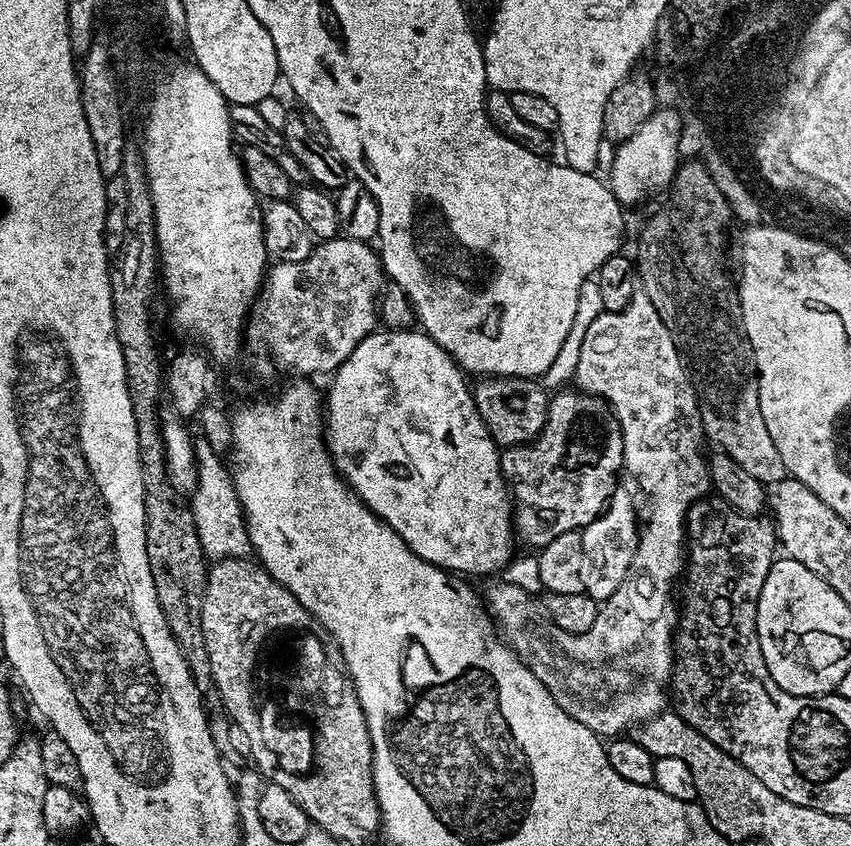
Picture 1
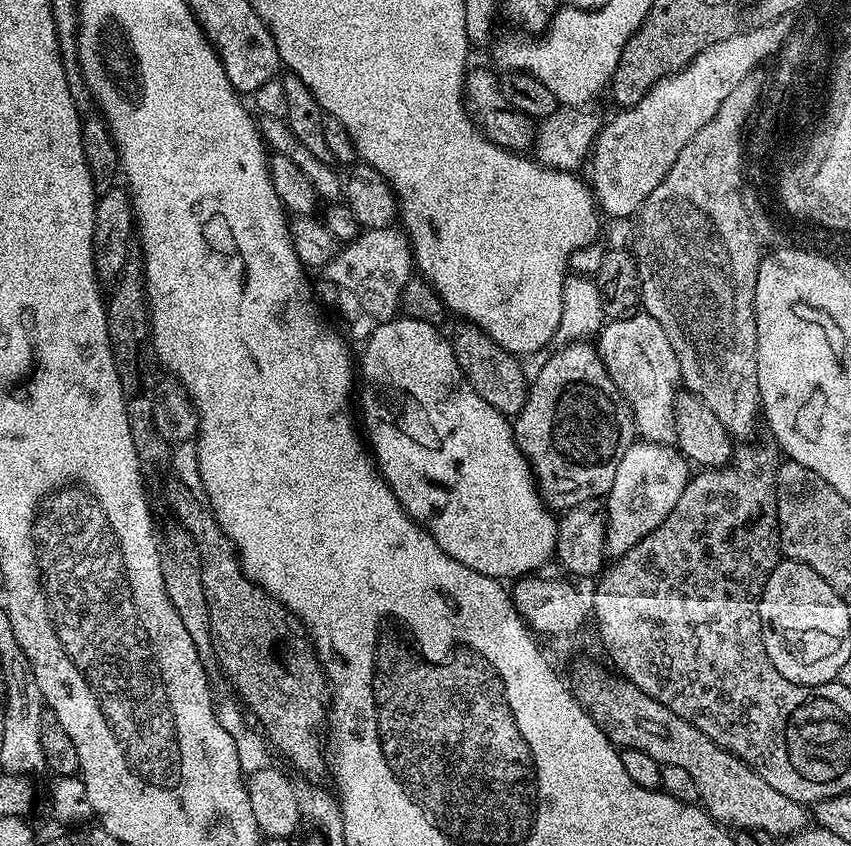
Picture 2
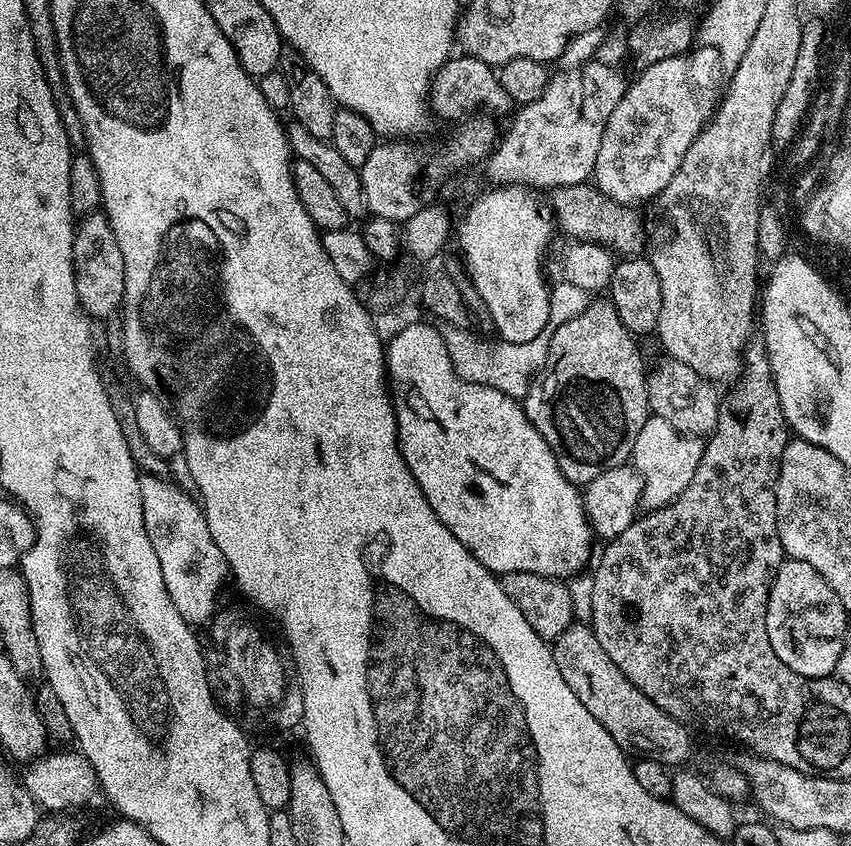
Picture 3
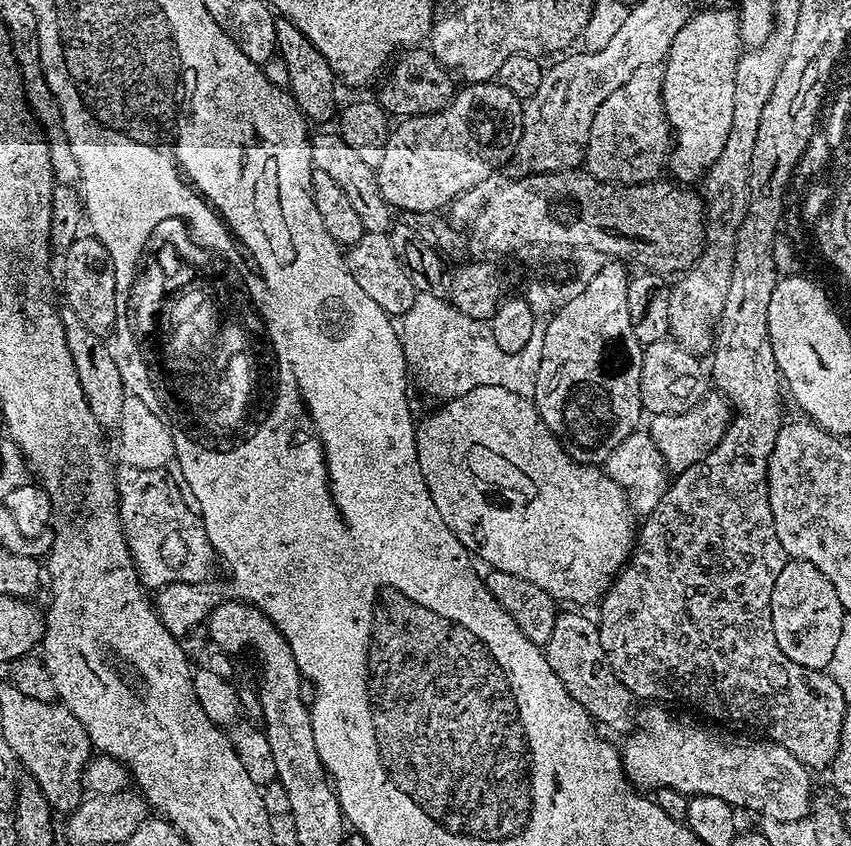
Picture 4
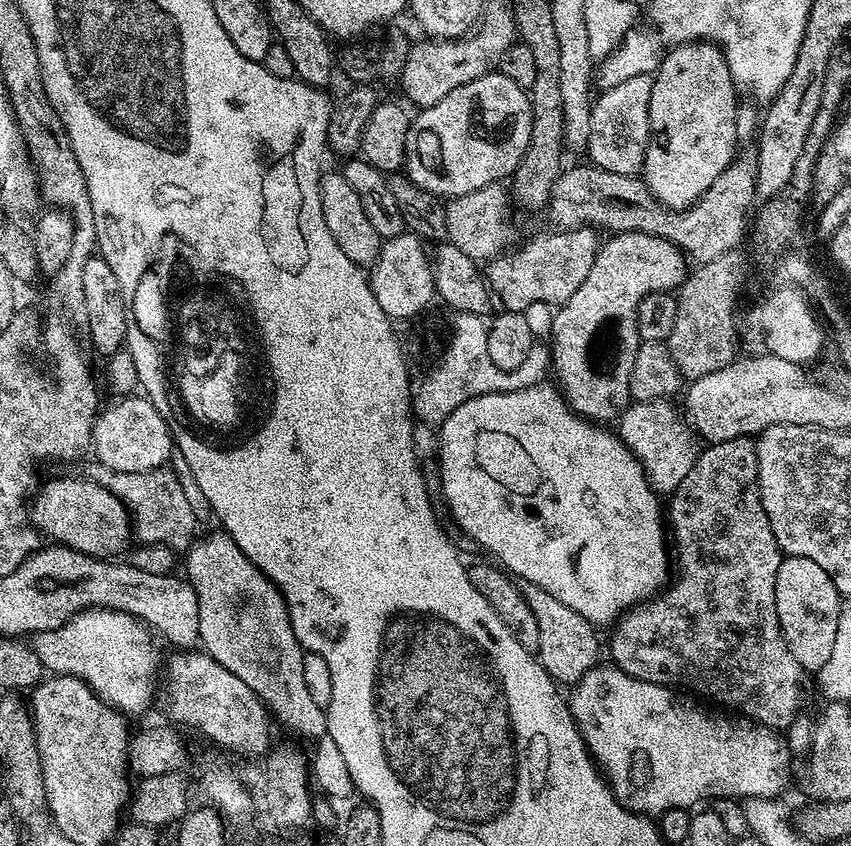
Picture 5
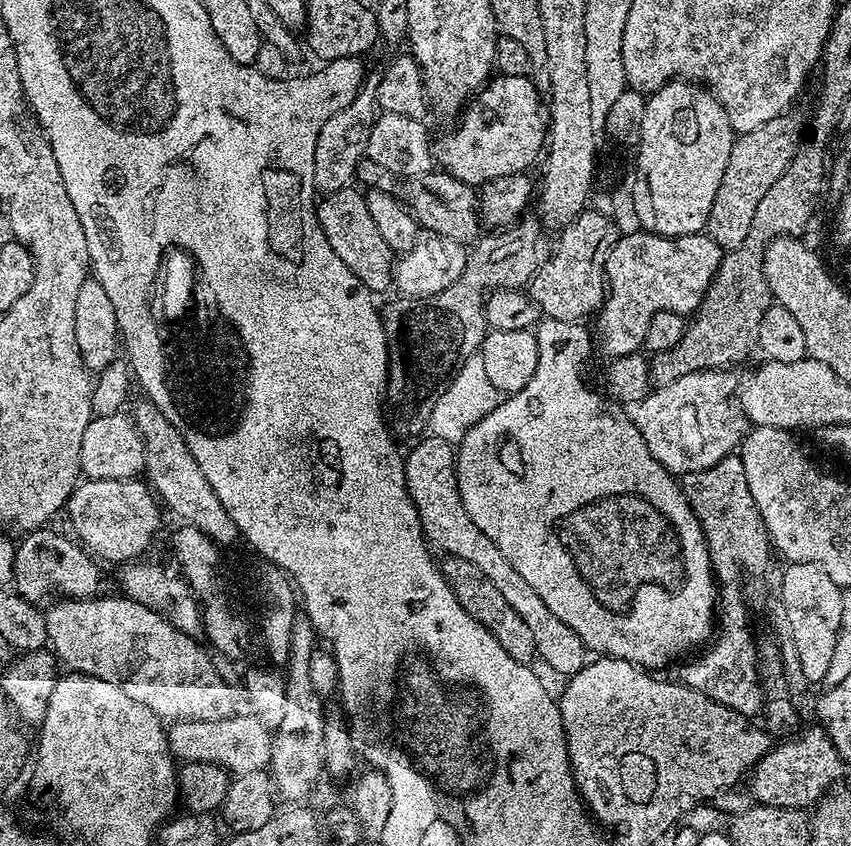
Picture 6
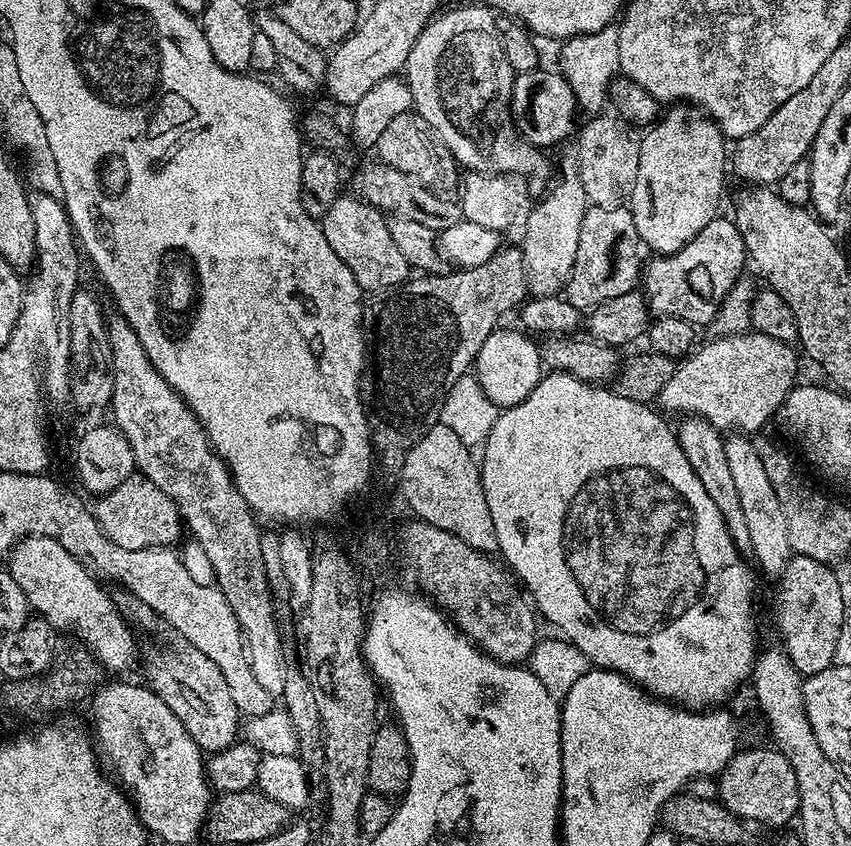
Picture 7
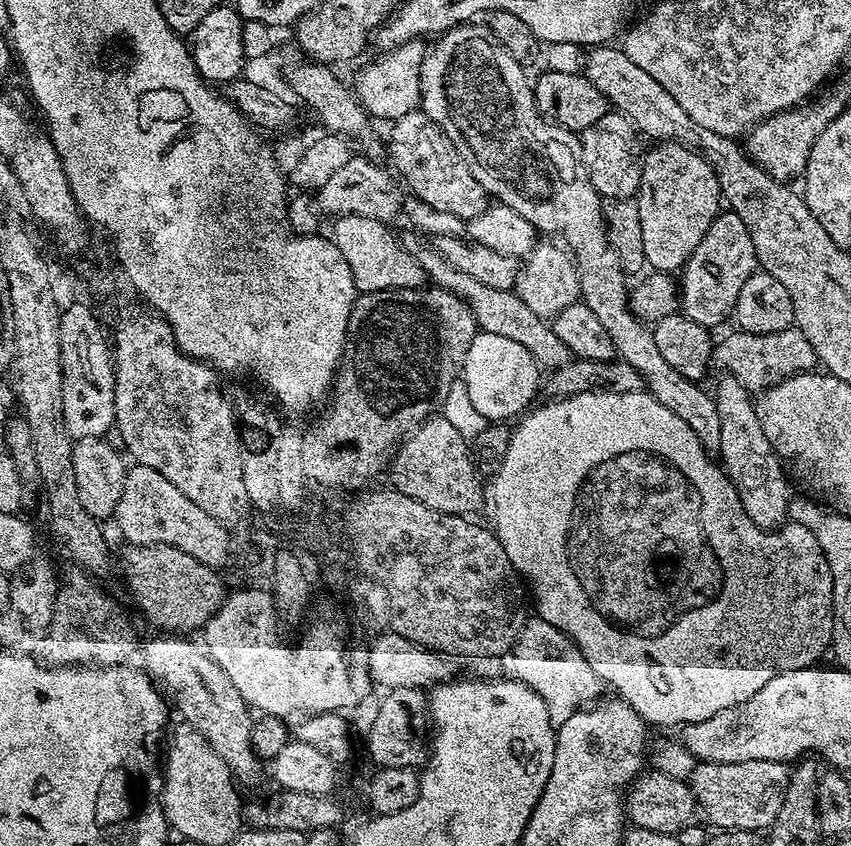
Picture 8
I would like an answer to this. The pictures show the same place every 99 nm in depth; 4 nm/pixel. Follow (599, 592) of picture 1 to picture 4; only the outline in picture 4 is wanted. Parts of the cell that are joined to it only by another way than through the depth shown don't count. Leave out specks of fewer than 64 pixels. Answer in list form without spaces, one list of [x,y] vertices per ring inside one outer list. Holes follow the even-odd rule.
[[[712,390],[705,393],[691,408],[677,415],[654,414],[648,426],[650,435],[664,459],[665,467],[679,474],[696,465],[702,458],[714,450],[718,442],[725,436],[725,430],[731,423],[732,408],[720,393]]]

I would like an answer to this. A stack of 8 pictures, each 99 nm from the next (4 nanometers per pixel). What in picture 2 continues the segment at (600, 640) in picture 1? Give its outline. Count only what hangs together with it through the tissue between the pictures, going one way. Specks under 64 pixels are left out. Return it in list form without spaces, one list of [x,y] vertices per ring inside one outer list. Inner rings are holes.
[[[647,314],[608,320],[598,332],[598,351],[608,376],[632,407],[636,431],[645,441],[671,445],[676,438],[676,397],[682,383],[678,358],[666,330]]]

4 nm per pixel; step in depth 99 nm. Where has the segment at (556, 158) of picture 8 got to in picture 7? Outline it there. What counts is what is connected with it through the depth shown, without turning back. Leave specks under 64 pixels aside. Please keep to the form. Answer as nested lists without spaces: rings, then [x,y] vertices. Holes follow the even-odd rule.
[[[460,4],[445,12],[444,9],[437,11],[418,34],[414,48],[410,50],[410,58],[402,69],[412,95],[412,108],[449,148],[461,169],[521,176],[526,181],[529,192],[540,194],[553,179],[554,168],[548,165],[548,160],[544,157],[547,155],[541,149],[525,142],[516,131],[510,105],[512,83],[516,80],[517,73],[512,71],[510,62],[506,62],[506,54],[502,54],[502,46],[495,34],[496,16],[493,9],[480,4]],[[688,416],[683,420],[685,421],[676,428],[677,440],[682,446],[683,453],[686,454],[687,461],[690,462],[691,468],[698,475],[699,482],[705,487],[710,498],[713,499],[718,512],[722,514],[723,521],[726,522],[727,532],[736,548],[742,554],[749,553],[752,548],[750,535],[740,499],[733,483],[733,477],[731,477],[726,461],[725,439],[719,429],[700,417]]]

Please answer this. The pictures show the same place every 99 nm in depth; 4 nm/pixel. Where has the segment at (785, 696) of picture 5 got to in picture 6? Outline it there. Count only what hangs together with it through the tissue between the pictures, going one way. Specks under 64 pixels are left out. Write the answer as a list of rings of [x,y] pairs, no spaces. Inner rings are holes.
[[[739,454],[723,456],[717,464],[703,472],[688,473],[683,477],[682,487],[684,497],[688,499],[688,505],[694,510],[704,531],[712,571],[718,581],[718,635],[699,653],[701,656],[697,660],[681,666],[678,680],[706,694],[706,698],[714,698],[714,702],[722,702],[722,706],[730,706],[730,710],[738,710],[738,714],[752,718],[763,709],[765,699],[758,667],[758,647],[748,629],[744,575],[753,572],[760,578],[768,572],[768,531],[750,494],[746,466],[742,466]]]

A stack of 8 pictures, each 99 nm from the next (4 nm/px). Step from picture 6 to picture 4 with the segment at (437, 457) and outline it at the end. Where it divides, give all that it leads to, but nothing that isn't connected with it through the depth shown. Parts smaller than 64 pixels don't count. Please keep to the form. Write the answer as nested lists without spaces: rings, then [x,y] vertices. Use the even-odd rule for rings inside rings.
[[[561,611],[554,622],[554,632],[548,644],[543,645],[544,656],[550,662],[550,670],[558,674],[558,682],[566,686],[597,725],[620,724],[628,716],[628,707],[634,703],[632,691],[614,674],[610,665],[604,662],[602,638],[595,619],[583,616],[583,611]]]

